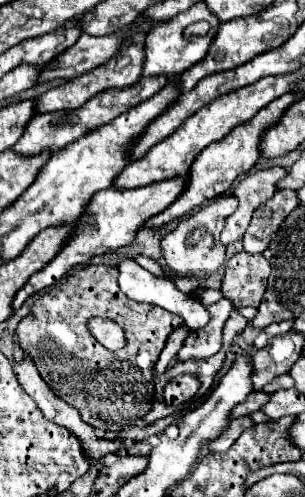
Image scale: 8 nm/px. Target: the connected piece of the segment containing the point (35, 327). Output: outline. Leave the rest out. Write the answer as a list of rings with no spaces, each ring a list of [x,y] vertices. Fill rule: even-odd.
[[[89,264],[81,270],[75,270],[73,274],[65,276],[61,282],[51,286],[49,292],[45,292],[41,298],[35,300],[31,306],[31,312],[19,322],[19,344],[25,352],[25,356],[33,358],[33,362],[39,370],[43,380],[51,380],[49,385],[54,393],[67,404],[73,404],[77,412],[83,416],[83,420],[101,430],[113,430],[121,432],[131,428],[137,420],[141,420],[153,406],[153,376],[155,376],[155,362],[165,346],[165,340],[173,332],[173,328],[179,328],[183,324],[181,316],[173,312],[165,312],[161,306],[153,304],[141,304],[129,300],[117,284],[117,268],[105,266],[105,264]],[[93,316],[105,316],[121,324],[127,332],[127,346],[117,352],[109,352],[99,342],[93,340],[93,336],[87,332],[87,320]]]

